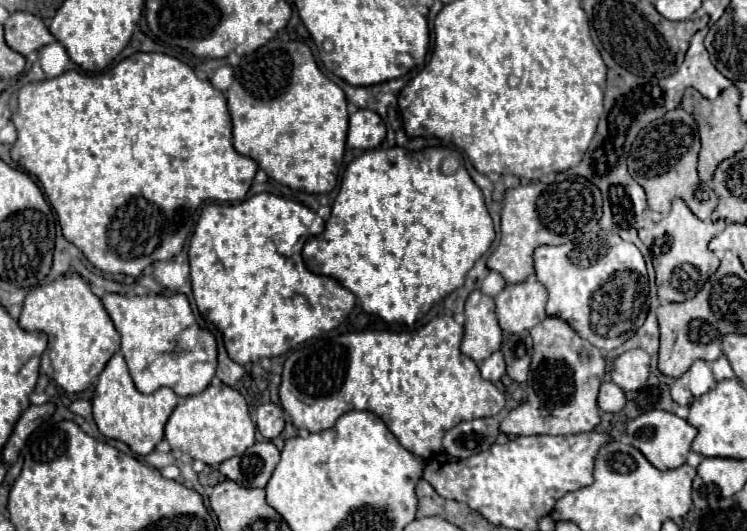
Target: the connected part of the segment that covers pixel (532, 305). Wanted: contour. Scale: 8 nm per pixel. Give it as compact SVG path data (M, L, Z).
M527 279L523 283L507 285L497 297L497 321L505 333L521 333L537 323L545 315L547 289L537 279Z

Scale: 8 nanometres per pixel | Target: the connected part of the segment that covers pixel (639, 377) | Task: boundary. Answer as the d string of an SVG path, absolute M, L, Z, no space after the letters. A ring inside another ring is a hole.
M631 349L621 353L613 361L611 381L623 391L635 391L645 387L649 377L649 355L643 349Z

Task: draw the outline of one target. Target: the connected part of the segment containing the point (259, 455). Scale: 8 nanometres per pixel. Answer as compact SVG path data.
M257 441L241 457L231 457L219 465L223 477L241 487L265 487L279 463L279 449L271 441Z

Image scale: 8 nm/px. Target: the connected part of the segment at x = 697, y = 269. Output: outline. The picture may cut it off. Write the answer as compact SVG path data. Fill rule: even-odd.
M675 199L671 211L663 219L663 225L665 225L665 235L667 235L665 247L659 247L659 249L651 247L653 267L657 273L657 295L659 299L681 303L681 301L695 297L695 293L703 287L703 283L717 271L719 259L707 249L707 243L725 229L725 221L719 219L719 221L705 223L697 219L681 199ZM697 237L699 237L699 243L697 243Z

